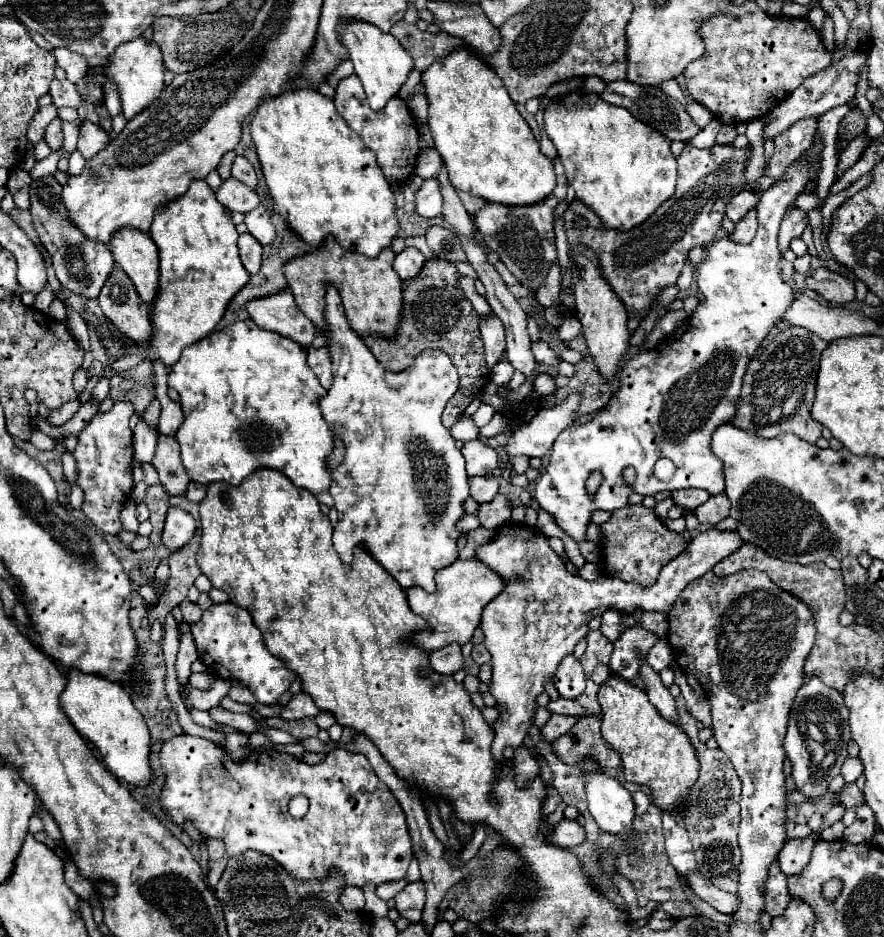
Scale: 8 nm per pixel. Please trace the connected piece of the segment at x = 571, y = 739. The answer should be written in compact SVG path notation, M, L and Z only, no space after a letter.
M591 714L581 716L571 732L551 742L551 750L561 762L569 766L575 766L585 758L593 758L601 768L621 766L621 758L617 752L611 752L609 744L605 744L601 736L601 718Z

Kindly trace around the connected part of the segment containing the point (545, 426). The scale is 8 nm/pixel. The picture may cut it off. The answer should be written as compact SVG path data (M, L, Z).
M569 394L559 406L551 406L551 408L541 408L541 412L521 424L511 438L507 440L505 452L509 456L545 456L555 438L573 422L573 412L577 410L581 400L581 394Z

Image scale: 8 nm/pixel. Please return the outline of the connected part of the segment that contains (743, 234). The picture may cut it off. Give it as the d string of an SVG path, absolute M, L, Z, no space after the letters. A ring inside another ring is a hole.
M751 210L743 220L737 222L735 230L729 234L729 240L737 244L749 244L757 232L757 212Z

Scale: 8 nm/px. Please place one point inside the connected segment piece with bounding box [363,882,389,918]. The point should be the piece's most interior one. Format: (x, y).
(375, 906)

